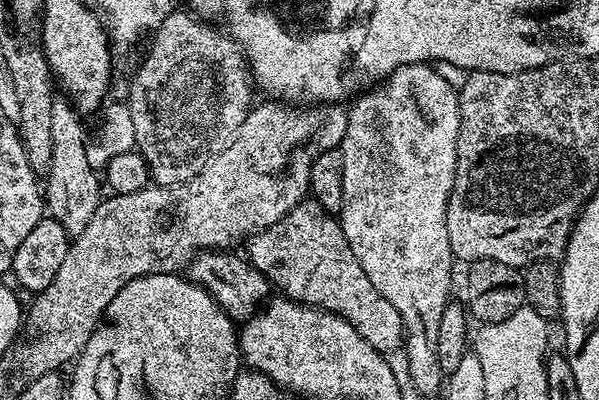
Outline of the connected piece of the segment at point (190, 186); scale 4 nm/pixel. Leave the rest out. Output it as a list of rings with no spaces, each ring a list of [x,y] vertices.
[[[275,99],[264,101],[267,101],[264,105],[256,104],[248,111],[227,146],[184,185],[149,183],[141,191],[133,191],[133,195],[117,193],[108,196],[108,201],[107,198],[100,200],[93,219],[89,219],[83,231],[74,234],[53,283],[45,291],[34,294],[32,301],[35,302],[26,310],[25,333],[31,336],[31,342],[23,365],[28,378],[62,370],[62,365],[70,366],[83,352],[85,343],[89,343],[117,291],[133,279],[154,273],[179,273],[197,251],[227,251],[242,246],[248,237],[277,224],[308,196],[313,163],[322,153],[343,144],[347,109],[339,103],[292,107]]]

